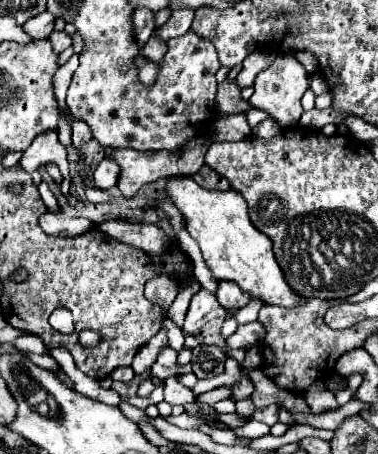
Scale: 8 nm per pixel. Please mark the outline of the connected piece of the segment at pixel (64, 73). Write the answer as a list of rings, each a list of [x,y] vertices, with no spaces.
[[[74,53],[70,59],[68,59],[68,63],[66,65],[62,65],[58,71],[56,71],[56,75],[54,75],[54,93],[56,93],[56,99],[58,99],[58,105],[60,105],[60,109],[66,109],[66,89],[68,89],[68,85],[70,85],[70,77],[72,77],[72,73],[76,71],[76,67],[78,67],[78,53]]]

